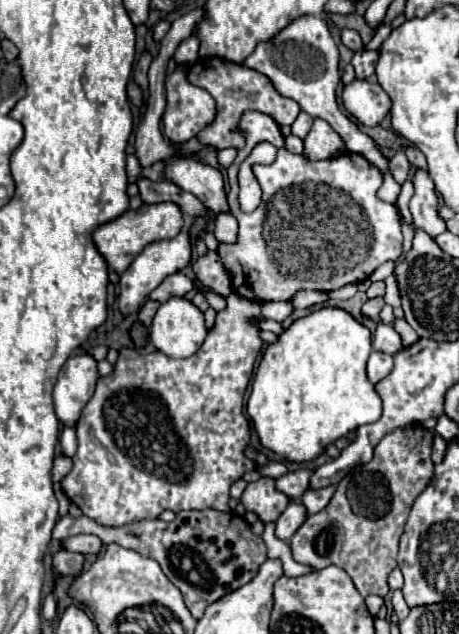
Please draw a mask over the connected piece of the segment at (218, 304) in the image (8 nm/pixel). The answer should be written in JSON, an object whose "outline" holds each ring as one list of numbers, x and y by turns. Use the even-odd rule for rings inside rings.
{"outline":[[201,289,201,293,203,293,203,297,209,301,209,305,211,305,215,311,225,309,225,299,223,299,221,295,217,295,217,293,213,293,213,291,207,291,207,289]]}

